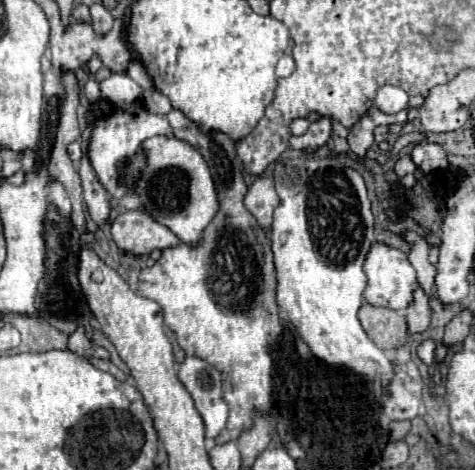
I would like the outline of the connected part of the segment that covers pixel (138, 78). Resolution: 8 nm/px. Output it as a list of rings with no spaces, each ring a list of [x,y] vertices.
[[[134,61],[134,63],[130,65],[128,75],[130,75],[130,77],[132,77],[132,79],[142,87],[142,89],[154,89],[150,75],[146,73],[146,69],[144,69],[144,65],[142,65],[140,61]]]

